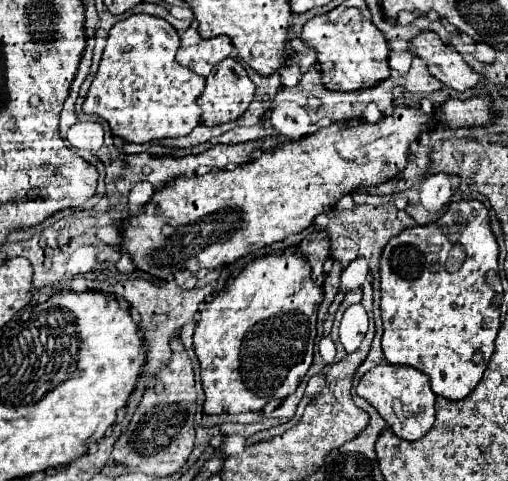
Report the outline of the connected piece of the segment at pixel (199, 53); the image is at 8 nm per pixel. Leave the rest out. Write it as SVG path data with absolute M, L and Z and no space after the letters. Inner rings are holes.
M189 27L185 33L181 33L181 47L177 51L177 61L183 67L195 71L197 75L207 77L219 61L231 57L233 53L235 51L229 37L219 35L213 39L203 39L195 27Z

